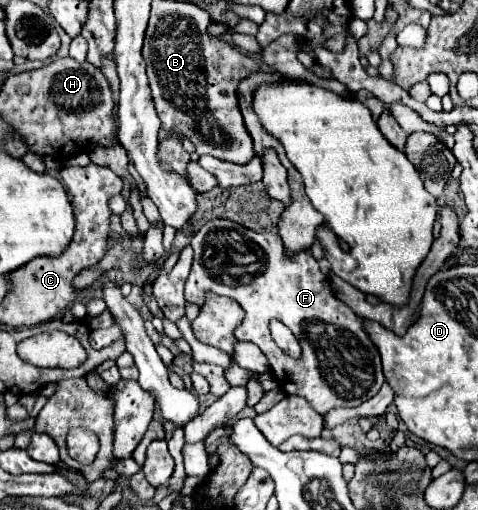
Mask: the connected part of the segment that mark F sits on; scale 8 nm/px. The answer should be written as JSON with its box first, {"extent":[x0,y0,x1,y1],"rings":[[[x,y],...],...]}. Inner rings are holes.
{"extent":[185,219,385,415],"rings":[[[229,219],[207,221],[197,233],[193,233],[191,247],[195,255],[191,273],[185,281],[185,299],[195,305],[203,305],[207,291],[215,291],[217,295],[235,299],[245,311],[245,319],[241,327],[235,329],[235,337],[239,341],[251,341],[259,345],[259,349],[269,357],[273,369],[271,373],[275,375],[277,383],[283,387],[285,393],[305,397],[313,405],[313,409],[321,415],[325,415],[335,407],[357,407],[359,403],[377,395],[377,391],[385,383],[377,347],[363,331],[361,319],[341,299],[335,297],[329,279],[319,271],[319,265],[309,251],[289,259],[283,255],[283,245],[277,233],[257,233]],[[271,319],[279,319],[293,331],[303,349],[299,359],[291,359],[277,349],[269,333]]]}

